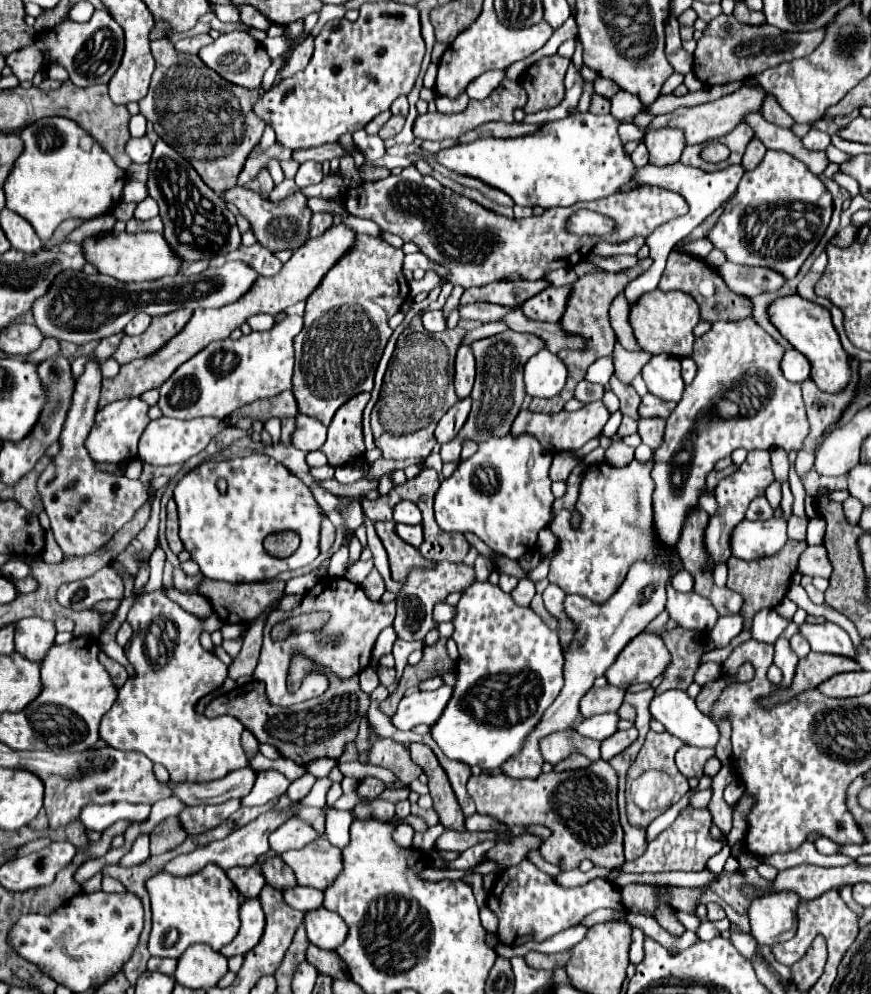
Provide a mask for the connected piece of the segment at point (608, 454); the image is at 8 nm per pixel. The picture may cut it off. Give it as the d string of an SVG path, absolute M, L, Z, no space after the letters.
M617 441L617 443L613 443L613 445L605 451L605 461L611 463L611 465L615 465L615 467L623 467L623 465L631 463L633 451L635 451L633 447L627 447L625 443Z

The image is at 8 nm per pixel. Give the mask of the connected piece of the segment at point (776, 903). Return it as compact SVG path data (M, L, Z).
M777 891L759 897L749 907L751 935L759 945L773 947L787 941L797 931L799 895L793 891Z

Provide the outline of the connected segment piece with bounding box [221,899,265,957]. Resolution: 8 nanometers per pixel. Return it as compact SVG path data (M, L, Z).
M247 899L247 901L243 901L239 917L241 917L241 929L239 929L237 937L229 945L225 945L221 949L221 953L225 957L249 953L259 943L259 939L263 937L265 915L263 915L259 899Z

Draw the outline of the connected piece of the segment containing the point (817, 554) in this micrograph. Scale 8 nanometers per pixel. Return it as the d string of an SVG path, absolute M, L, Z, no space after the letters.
M823 545L817 547L807 547L807 551L803 551L803 555L799 557L799 567L797 571L801 575L809 575L809 577L823 577L829 579L833 573L831 561L827 557L827 549Z

